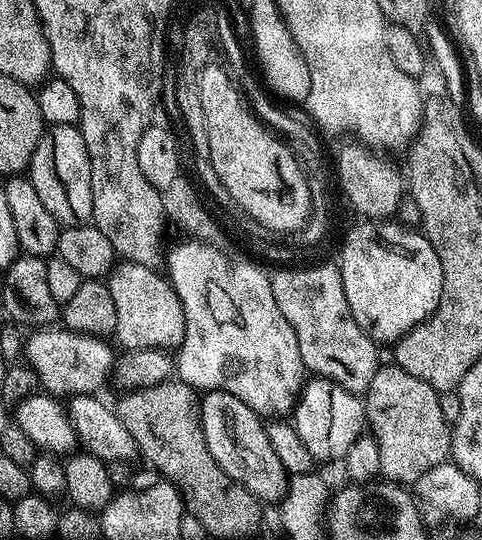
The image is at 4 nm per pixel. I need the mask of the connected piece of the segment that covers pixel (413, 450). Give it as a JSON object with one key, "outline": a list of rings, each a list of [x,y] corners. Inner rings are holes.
{"outline":[[[384,363],[377,374],[373,374],[373,382],[369,382],[365,393],[365,420],[370,433],[381,446],[381,473],[386,479],[396,484],[413,486],[421,478],[421,474],[429,474],[433,466],[448,463],[453,428],[441,415],[439,393],[433,386],[429,386],[429,382],[413,378],[413,374],[401,370],[398,364]]]}

